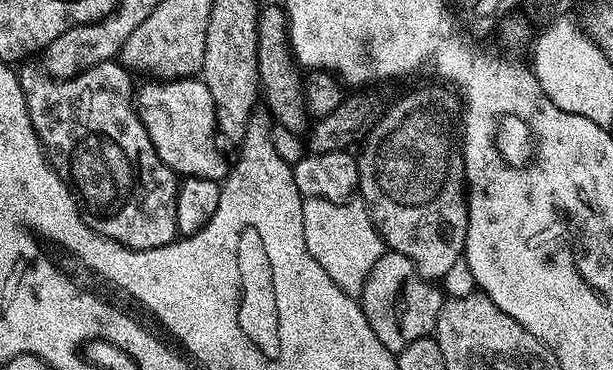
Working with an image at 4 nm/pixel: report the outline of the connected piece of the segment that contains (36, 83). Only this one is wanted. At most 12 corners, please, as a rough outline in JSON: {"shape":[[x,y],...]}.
{"shape":[[18,68],[87,224],[135,251],[179,235],[180,180],[132,72]]}

